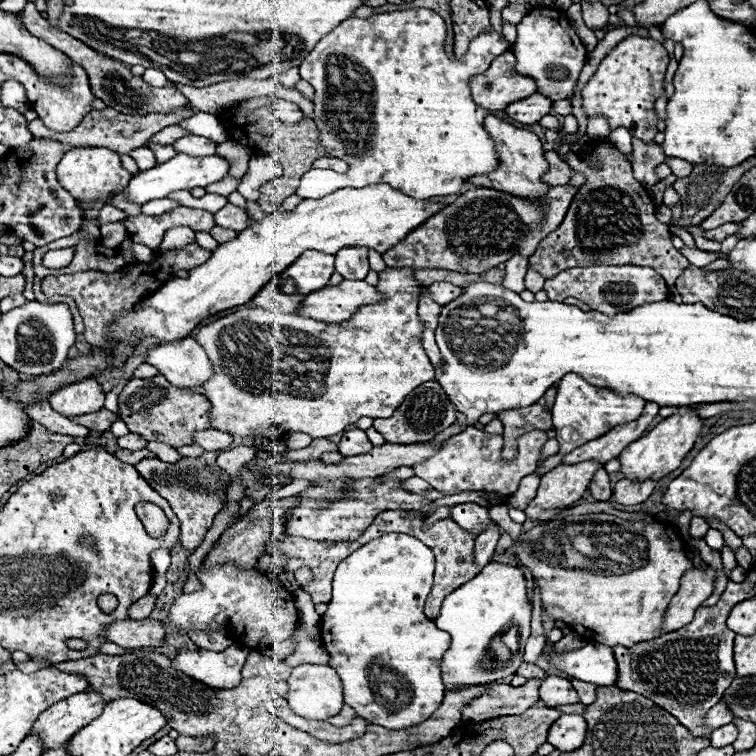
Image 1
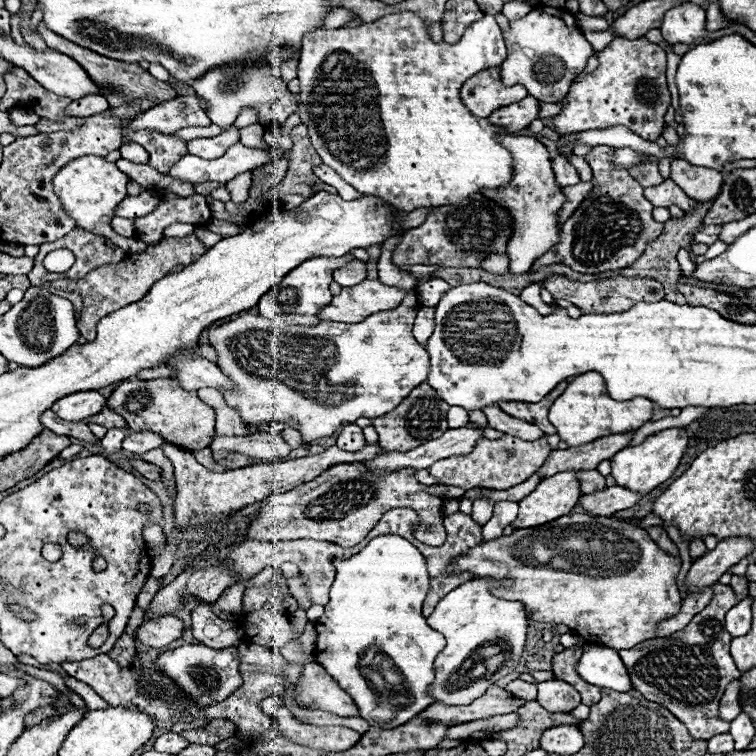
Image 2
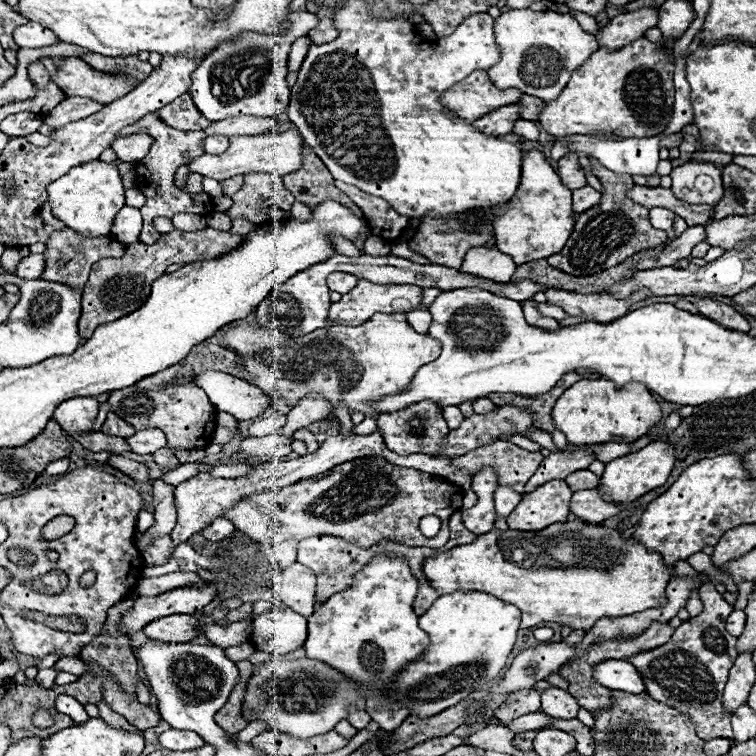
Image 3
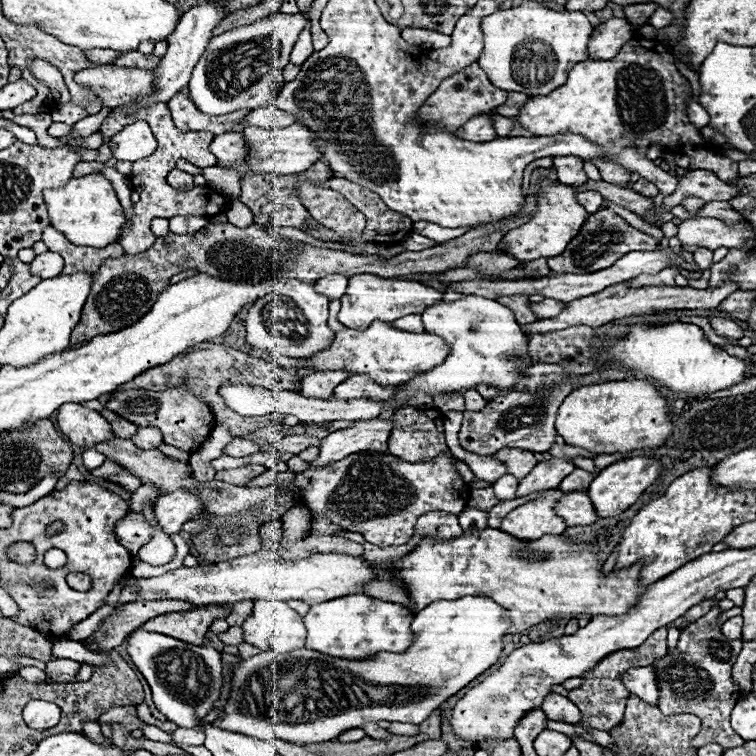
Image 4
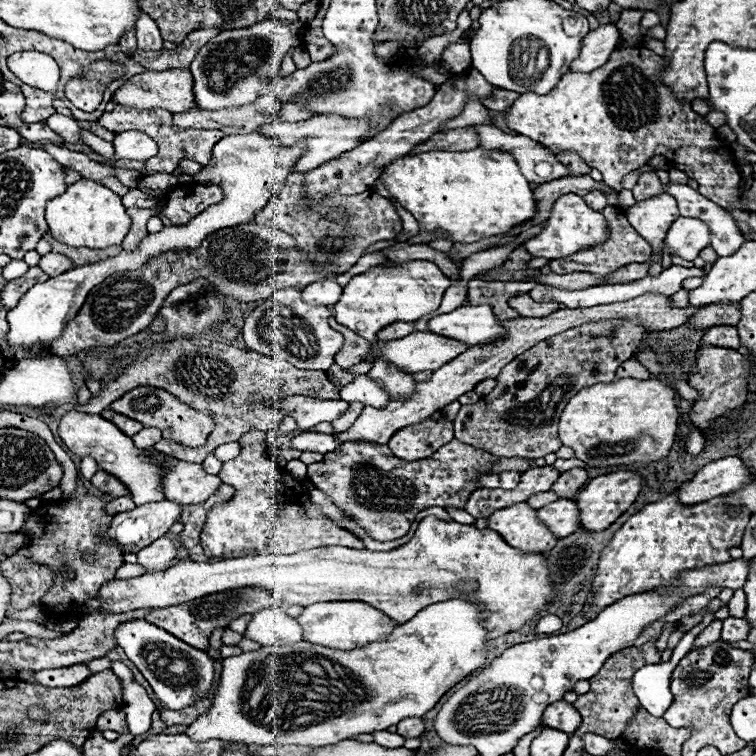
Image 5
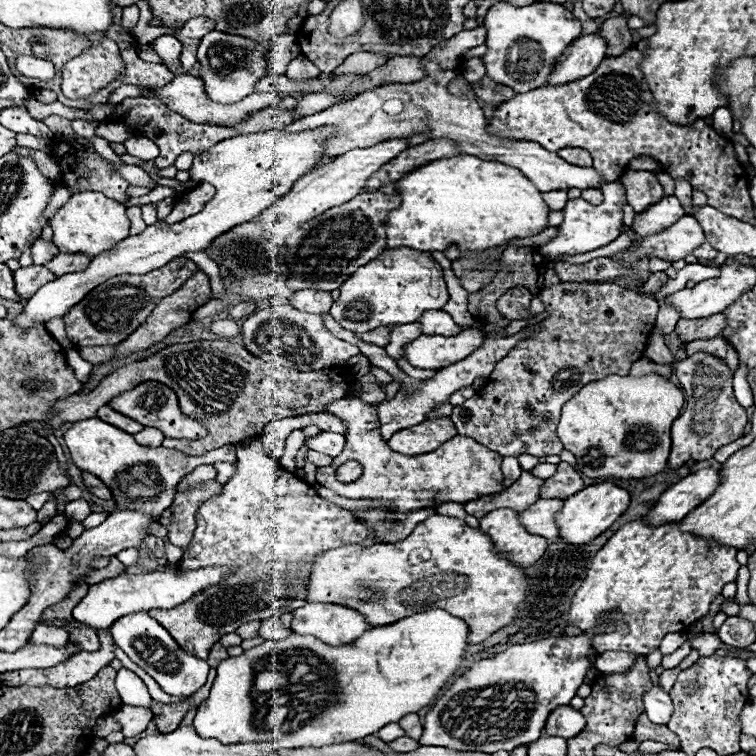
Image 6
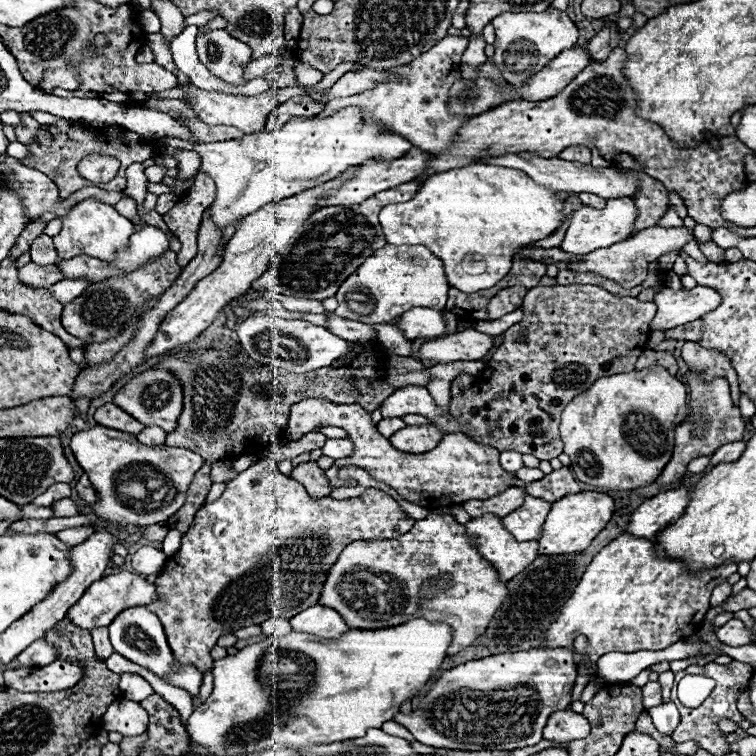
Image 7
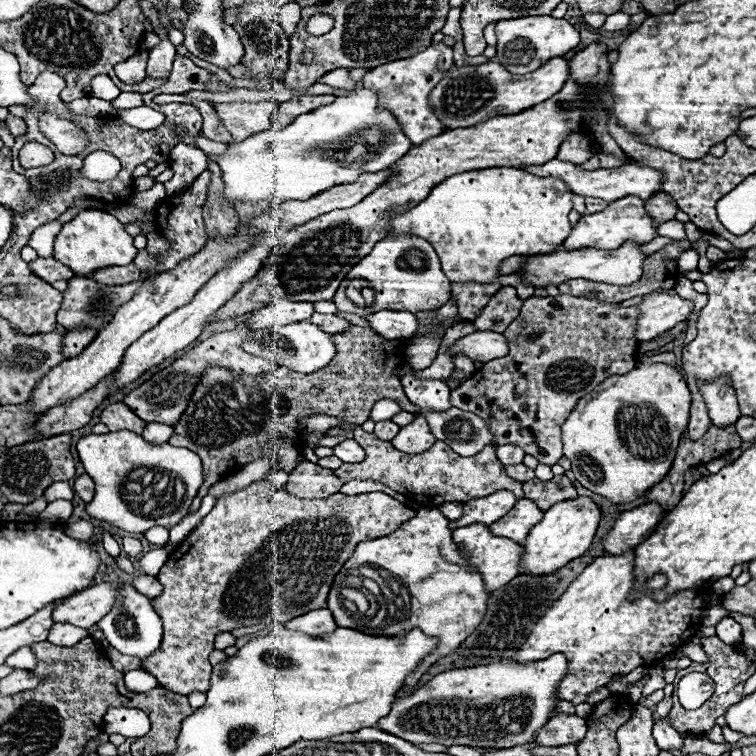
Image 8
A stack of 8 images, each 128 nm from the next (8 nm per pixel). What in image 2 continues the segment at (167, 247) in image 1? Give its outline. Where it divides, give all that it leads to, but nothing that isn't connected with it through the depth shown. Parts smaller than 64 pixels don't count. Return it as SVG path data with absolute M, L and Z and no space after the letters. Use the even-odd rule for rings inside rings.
M172 224L164 230L164 236L168 238L184 238L188 234L194 232L195 226L188 226L188 224Z

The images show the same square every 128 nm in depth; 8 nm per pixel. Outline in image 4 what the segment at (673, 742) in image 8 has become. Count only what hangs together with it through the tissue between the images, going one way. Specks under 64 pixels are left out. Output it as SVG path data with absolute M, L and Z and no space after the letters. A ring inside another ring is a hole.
M640 666L640 668L628 668L620 676L622 684L628 688L630 694L640 696L648 704L656 704L658 692L656 692L656 676L650 666Z

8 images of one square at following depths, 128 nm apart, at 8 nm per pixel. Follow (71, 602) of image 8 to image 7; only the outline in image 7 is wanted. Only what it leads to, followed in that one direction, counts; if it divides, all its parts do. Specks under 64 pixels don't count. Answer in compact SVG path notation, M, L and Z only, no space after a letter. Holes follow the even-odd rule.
M118 572L112 576L104 576L98 582L92 582L90 588L84 592L84 596L68 610L70 620L80 626L80 628L100 628L100 626L108 626L120 612L124 612L126 608L132 606L148 606L152 602L156 602L160 598L156 584L148 582L144 576L132 574L132 572Z

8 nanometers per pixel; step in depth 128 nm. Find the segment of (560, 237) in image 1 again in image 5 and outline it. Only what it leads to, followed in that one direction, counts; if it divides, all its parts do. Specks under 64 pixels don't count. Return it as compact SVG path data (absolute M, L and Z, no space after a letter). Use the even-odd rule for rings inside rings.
M606 206L602 210L606 222L608 222L608 240L596 244L596 246L590 246L590 248L582 248L578 250L576 254L570 254L566 258L558 258L558 260L550 260L550 270L554 274L570 274L570 272L592 272L592 274L612 274L614 270L618 270L620 266L626 266L626 264L632 264L632 262L646 262L652 254L652 248L650 244L640 236L630 226L630 222L626 220L624 212L614 208L614 206Z

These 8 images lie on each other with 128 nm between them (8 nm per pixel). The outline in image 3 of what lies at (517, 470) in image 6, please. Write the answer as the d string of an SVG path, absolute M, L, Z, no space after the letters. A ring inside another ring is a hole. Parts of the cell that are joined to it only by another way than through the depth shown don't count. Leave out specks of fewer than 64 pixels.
M498 486L494 492L494 502L496 502L496 516L498 518L508 518L516 504L520 502L522 494L516 494L514 490L508 490L506 486Z

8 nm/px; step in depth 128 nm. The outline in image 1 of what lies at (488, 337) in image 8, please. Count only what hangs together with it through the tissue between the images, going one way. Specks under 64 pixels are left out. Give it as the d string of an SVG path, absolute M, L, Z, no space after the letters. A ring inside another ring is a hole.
M386 268L380 272L380 282L376 284L376 290L384 296L382 300L374 302L374 304L366 304L360 306L358 312L344 322L338 324L324 324L318 320L310 320L304 316L296 316L296 314L282 314L282 312L268 312L262 308L244 308L238 312L232 312L228 316L222 316L202 328L198 328L198 334L194 336L194 340L206 350L210 362L212 362L212 378L208 382L204 382L204 394L210 400L210 428L214 430L222 430L228 434L240 434L240 436L250 436L250 438L258 438L262 436L262 432L306 432L312 438L330 438L334 434L344 432L350 424L356 424L362 416L368 418L384 418L390 416L400 402L414 390L418 388L422 382L434 380L434 368L426 356L426 350L422 346L422 332L424 332L424 322L418 316L416 310L416 290L414 290L414 278L412 278L412 268Z

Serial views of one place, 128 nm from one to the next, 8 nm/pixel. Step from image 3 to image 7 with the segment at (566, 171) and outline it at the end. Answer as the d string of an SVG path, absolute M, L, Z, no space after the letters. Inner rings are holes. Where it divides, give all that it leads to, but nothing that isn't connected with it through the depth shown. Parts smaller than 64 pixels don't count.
M570 146L564 152L560 152L560 158L580 164L590 164L590 150L586 146Z

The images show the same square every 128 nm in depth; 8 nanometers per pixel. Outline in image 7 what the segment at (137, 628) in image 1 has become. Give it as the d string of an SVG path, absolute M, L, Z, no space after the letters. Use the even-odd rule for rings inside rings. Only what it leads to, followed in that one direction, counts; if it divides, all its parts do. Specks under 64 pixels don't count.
M264 458L264 460L258 460L254 462L248 470L240 472L232 482L226 484L226 490L220 498L216 498L214 502L208 502L204 504L198 512L196 512L196 518L190 526L190 530L182 536L182 542L180 542L180 550L170 556L166 560L166 566L164 566L164 572L158 576L156 584L160 586L160 600L158 602L152 602L148 604L148 610L152 610L160 622L164 624L164 632L168 636L168 644L176 656L178 662L190 662L192 666L196 666L198 670L204 670L212 666L212 656L210 656L210 650L216 646L216 640L224 634L232 634L240 628L246 628L246 626L252 626L252 624L262 624L264 620L268 618L292 618L292 614L298 614L300 610L308 608L308 606L314 606L318 602L318 596L320 596L320 590L322 590L322 584L324 584L324 578L330 570L330 566L336 562L336 558L340 556L340 552L354 540L388 540L388 538L396 538L400 534L404 534L408 528L414 526L414 520L408 518L400 506L396 504L396 500L380 490L366 490L360 498L350 498L350 500L334 500L334 498L312 498L304 486L296 480L292 480L290 476L284 476L276 462L272 458Z

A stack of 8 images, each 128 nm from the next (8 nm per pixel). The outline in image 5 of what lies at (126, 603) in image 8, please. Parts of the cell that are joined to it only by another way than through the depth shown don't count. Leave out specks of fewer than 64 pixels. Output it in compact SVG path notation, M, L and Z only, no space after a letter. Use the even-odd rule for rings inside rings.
M146 620L124 622L116 630L118 646L136 664L136 668L150 682L156 698L170 710L182 710L192 706L198 698L206 698L214 680L214 660L204 652L180 642L176 636L148 624Z

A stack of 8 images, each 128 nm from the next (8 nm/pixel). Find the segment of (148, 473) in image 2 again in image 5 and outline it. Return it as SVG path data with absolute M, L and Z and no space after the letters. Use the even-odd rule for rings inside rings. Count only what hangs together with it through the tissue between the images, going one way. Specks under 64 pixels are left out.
M98 470L98 472L92 476L90 482L92 482L98 490L102 490L102 492L114 496L114 498L118 498L120 494L128 494L128 488L126 488L118 478L110 476L110 474L104 472L104 470Z

